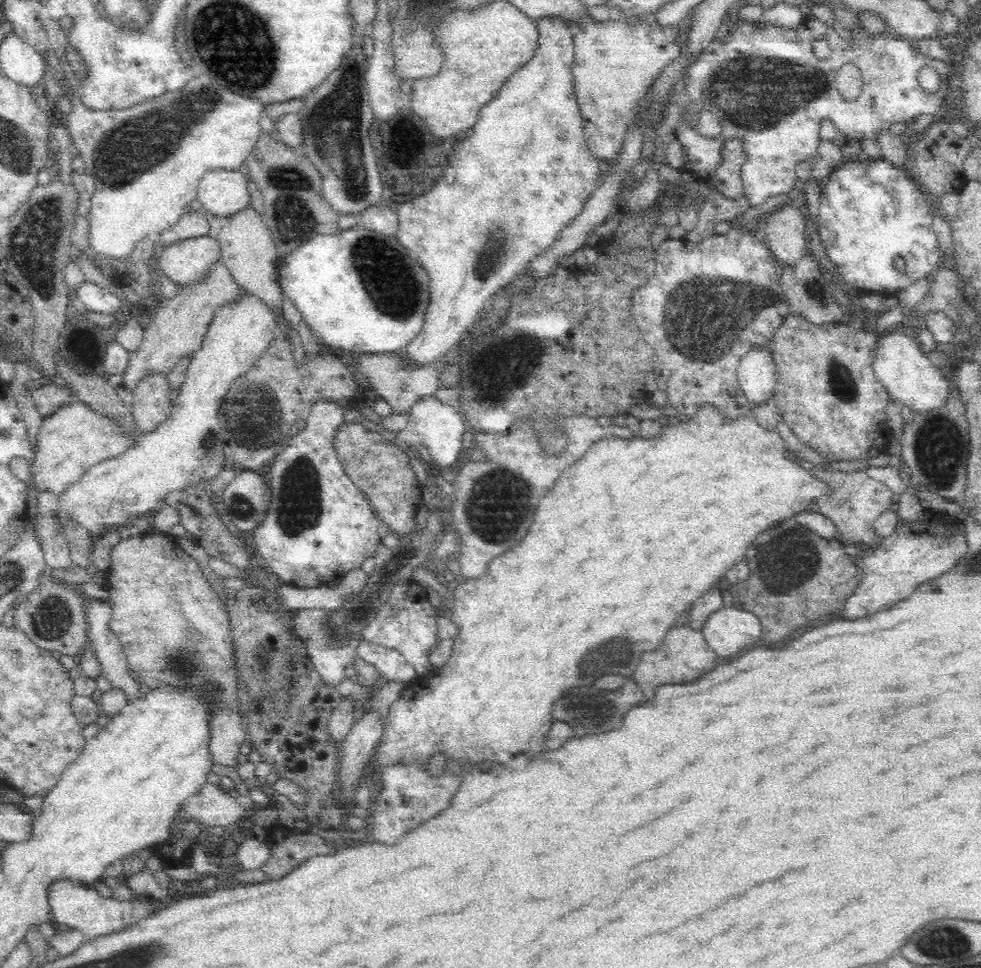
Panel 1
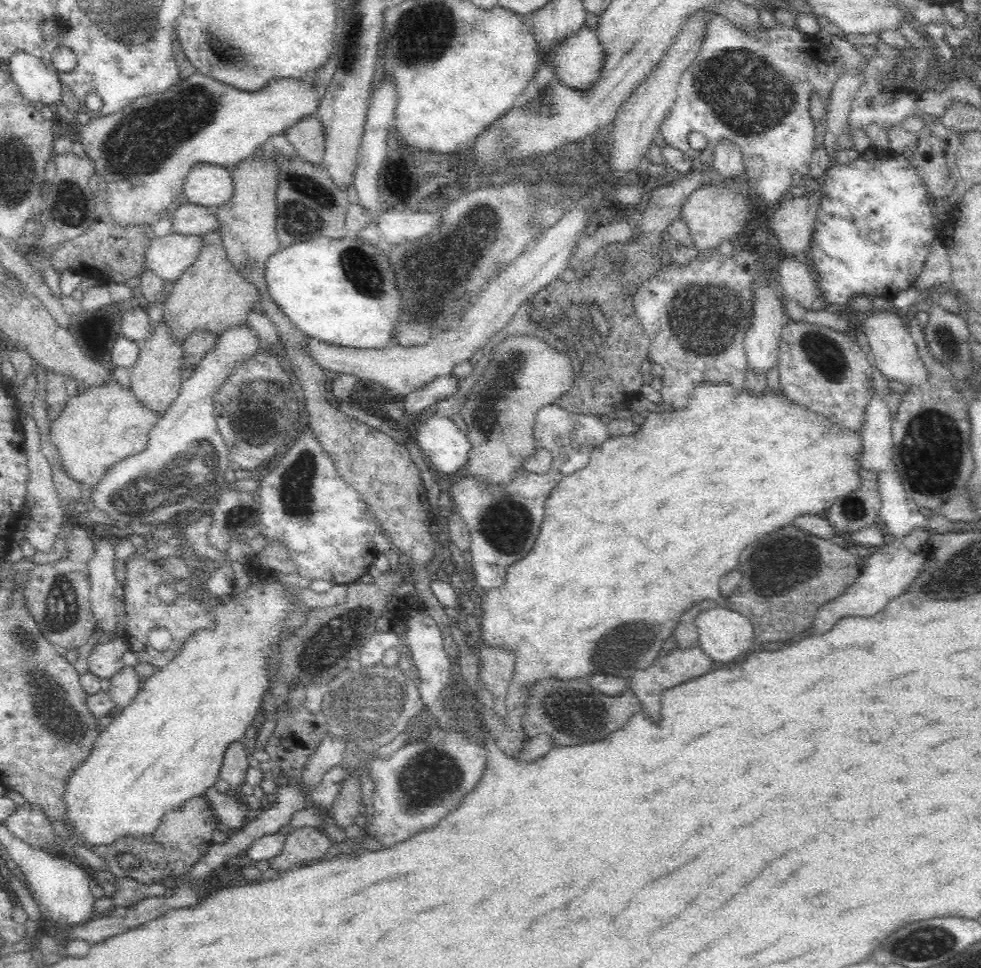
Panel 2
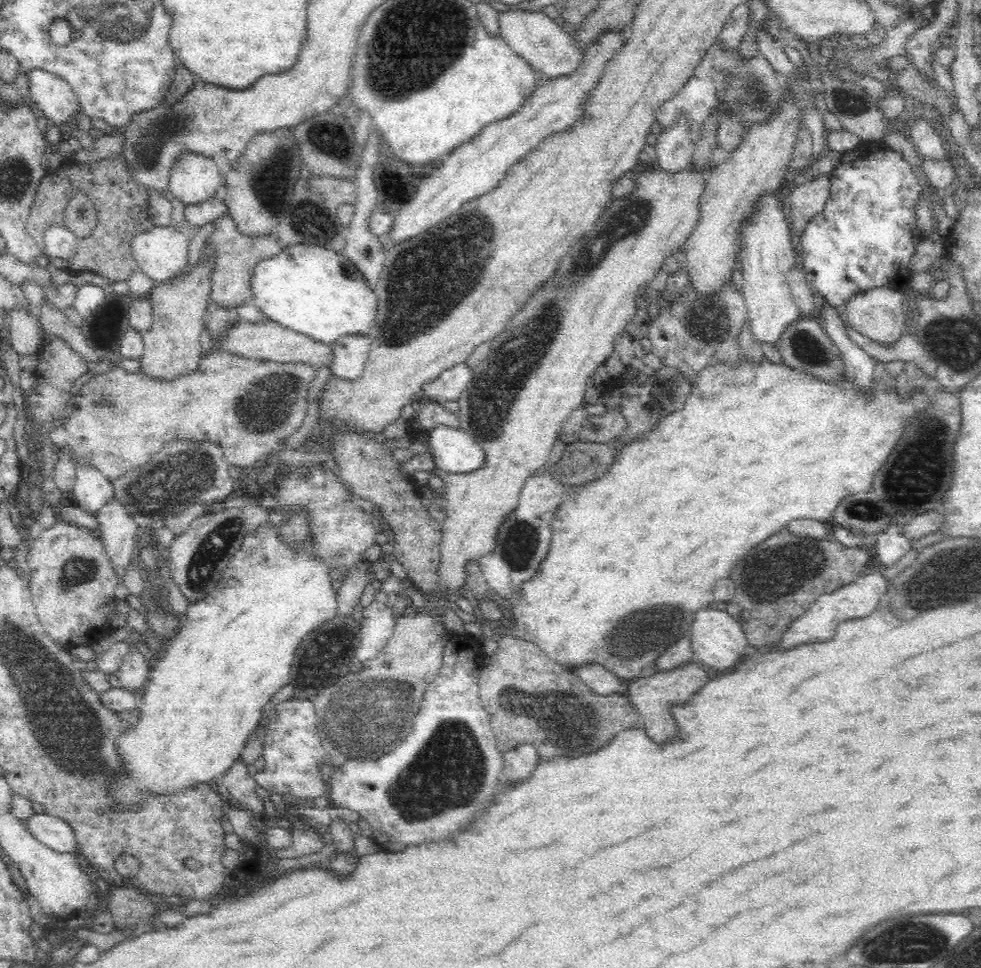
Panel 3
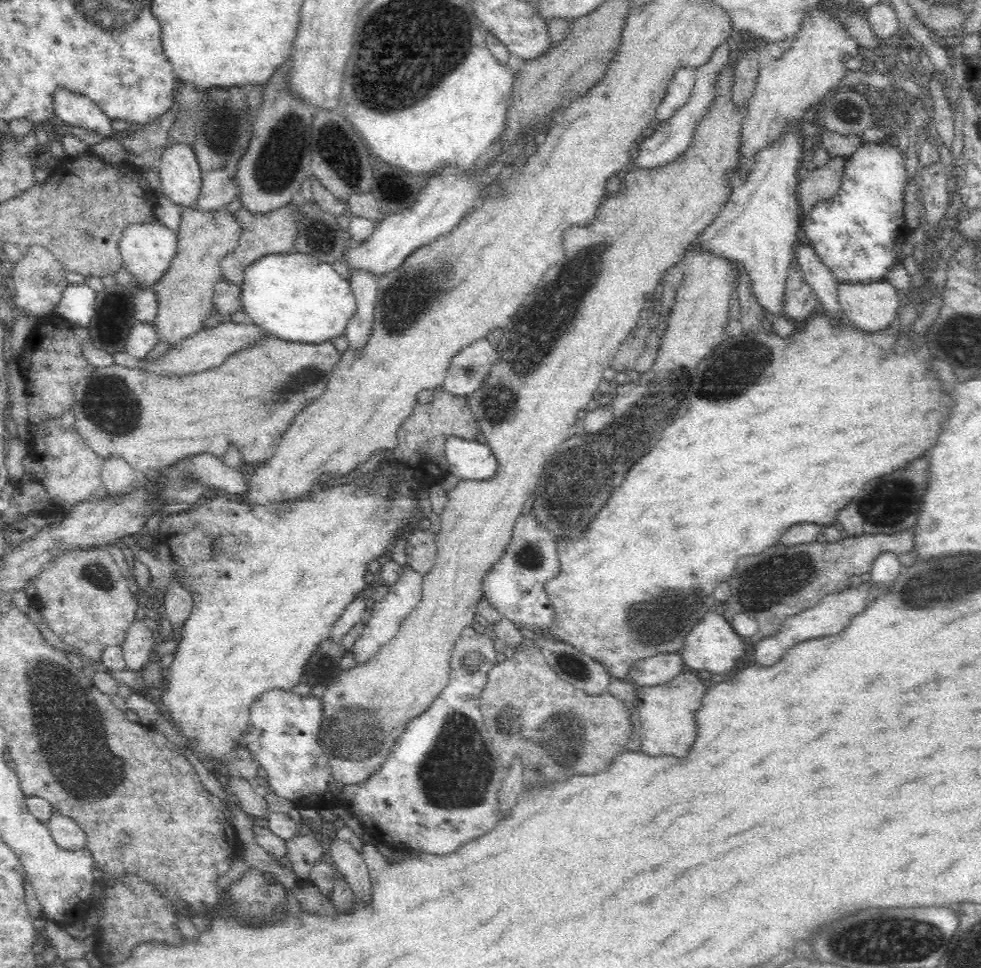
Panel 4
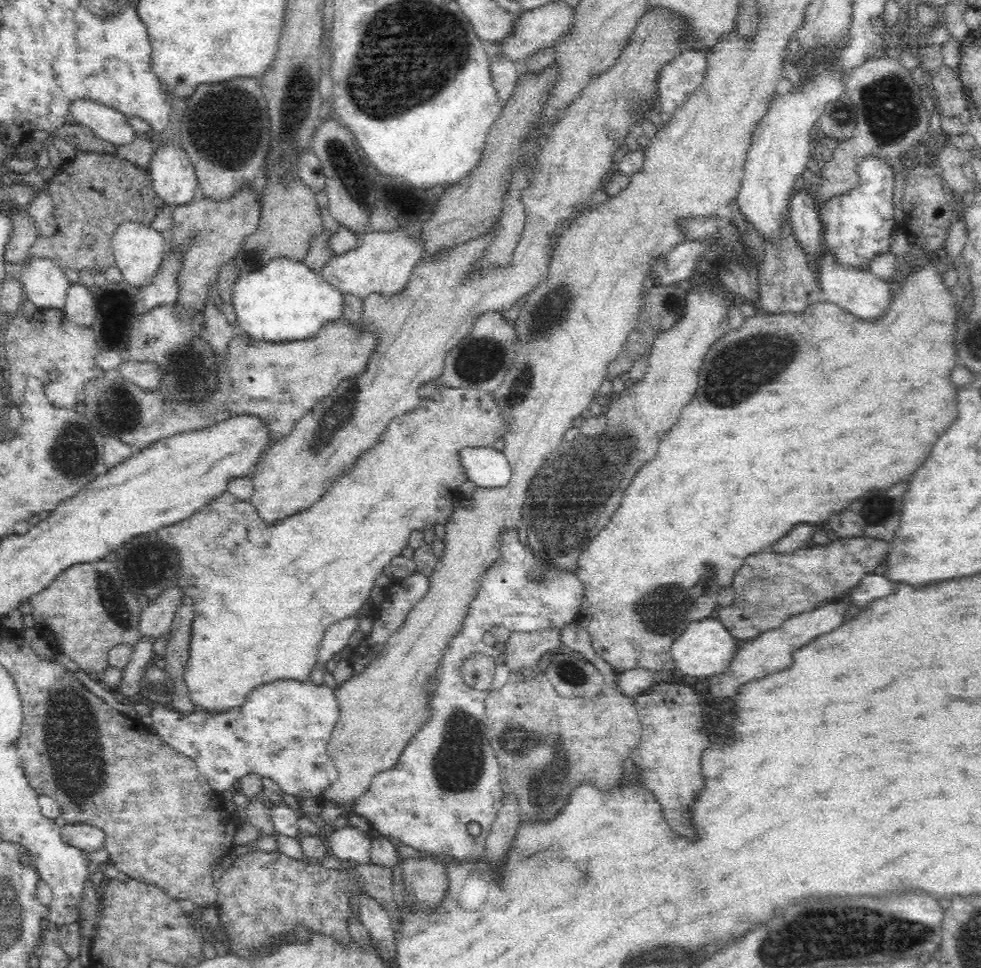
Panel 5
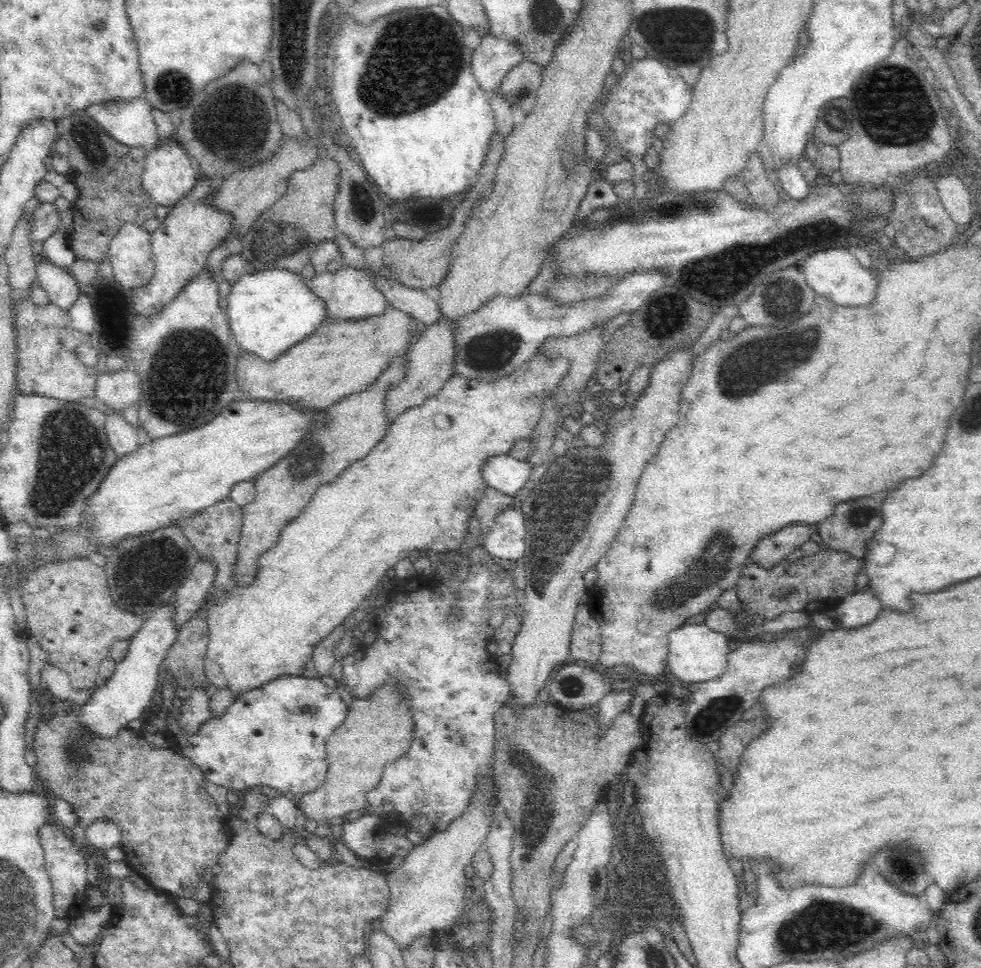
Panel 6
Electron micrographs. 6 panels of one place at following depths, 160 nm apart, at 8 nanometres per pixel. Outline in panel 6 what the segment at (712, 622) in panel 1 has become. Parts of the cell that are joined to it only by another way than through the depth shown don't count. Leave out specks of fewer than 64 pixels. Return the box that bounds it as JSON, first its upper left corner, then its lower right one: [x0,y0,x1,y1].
[668,622,730,683]

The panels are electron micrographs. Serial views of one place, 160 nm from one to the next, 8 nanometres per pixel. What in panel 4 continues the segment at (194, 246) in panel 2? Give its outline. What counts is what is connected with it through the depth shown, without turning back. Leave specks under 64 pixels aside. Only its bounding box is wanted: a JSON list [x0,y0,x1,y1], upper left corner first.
[119,223,179,286]

